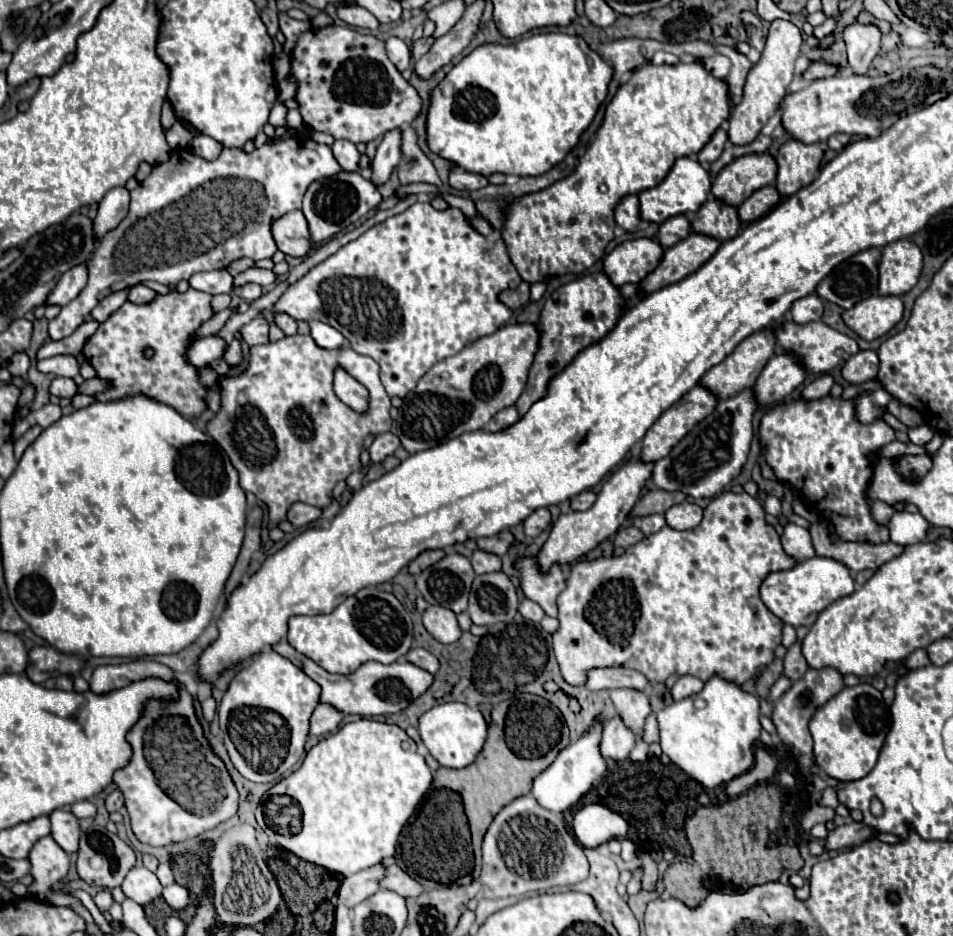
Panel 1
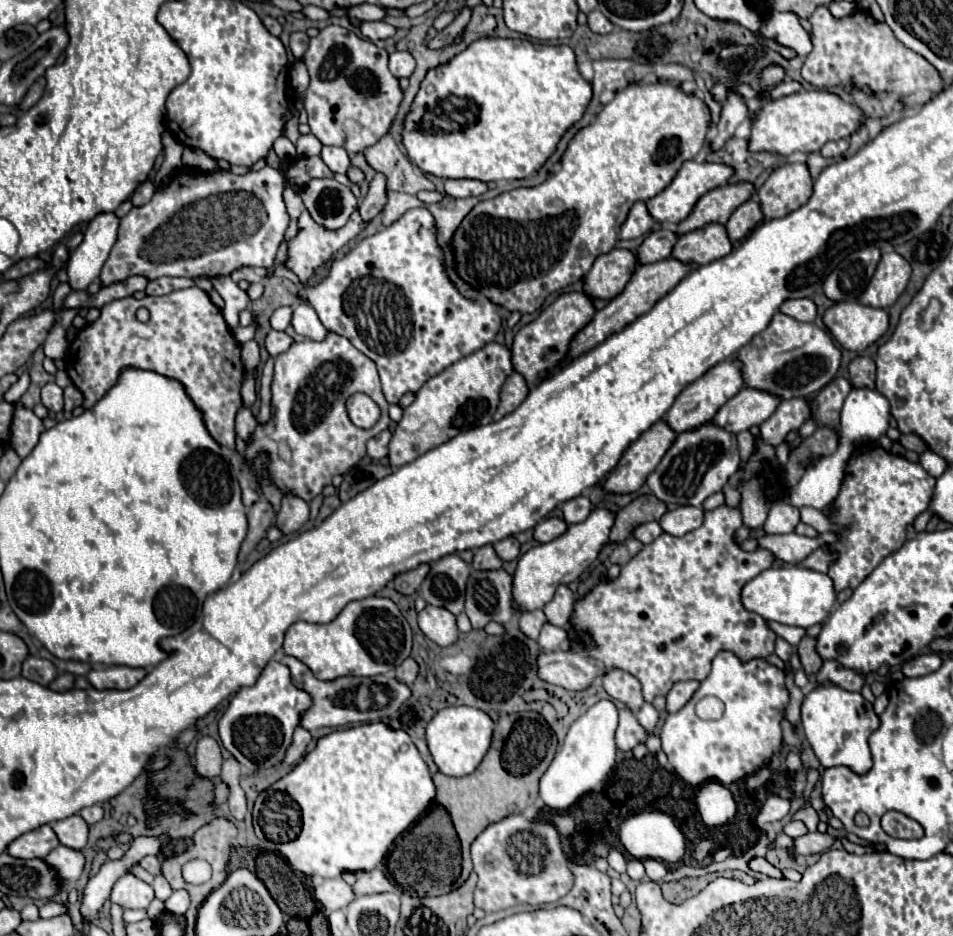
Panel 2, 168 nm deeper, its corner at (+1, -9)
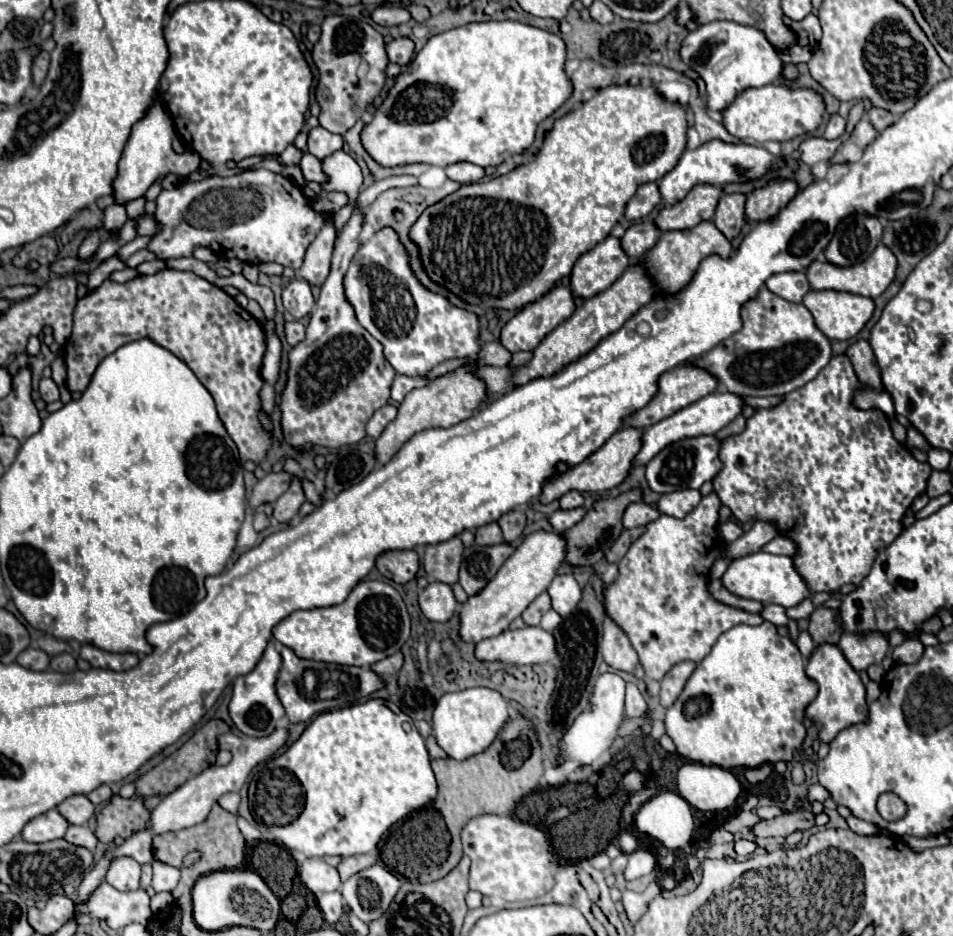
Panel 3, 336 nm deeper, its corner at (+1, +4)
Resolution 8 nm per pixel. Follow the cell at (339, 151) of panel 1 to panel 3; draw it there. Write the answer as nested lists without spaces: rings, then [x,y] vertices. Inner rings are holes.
[[[314,127],[308,131],[308,153],[312,153],[318,159],[326,159],[332,153],[340,151],[344,145],[344,139],[336,133],[326,131],[324,127]]]

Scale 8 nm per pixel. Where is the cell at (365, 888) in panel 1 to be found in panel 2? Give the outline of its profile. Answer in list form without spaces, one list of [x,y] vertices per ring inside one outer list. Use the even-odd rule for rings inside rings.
[[[322,878],[314,880],[314,896],[322,904],[322,910],[338,910],[346,908],[356,896],[352,888],[342,878]]]

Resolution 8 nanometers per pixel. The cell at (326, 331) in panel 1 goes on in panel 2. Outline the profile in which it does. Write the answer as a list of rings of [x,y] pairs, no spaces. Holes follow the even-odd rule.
[[[306,302],[294,306],[294,314],[292,314],[292,328],[296,330],[296,334],[306,336],[310,340],[324,340],[326,332],[318,314],[312,310],[312,306],[308,306]]]

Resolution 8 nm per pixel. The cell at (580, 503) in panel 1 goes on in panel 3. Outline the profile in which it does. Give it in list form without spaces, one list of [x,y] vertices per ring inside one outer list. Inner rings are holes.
[[[568,491],[560,497],[560,509],[576,509],[584,505],[584,497],[580,491]]]

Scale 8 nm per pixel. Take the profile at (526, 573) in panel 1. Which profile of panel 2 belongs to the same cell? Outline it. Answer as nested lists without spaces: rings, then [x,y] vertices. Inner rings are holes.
[[[560,586],[552,598],[552,602],[548,602],[544,606],[544,614],[548,618],[550,624],[554,626],[568,626],[570,618],[572,618],[572,612],[574,612],[574,604],[576,604],[576,598],[572,594],[572,590],[568,586]]]

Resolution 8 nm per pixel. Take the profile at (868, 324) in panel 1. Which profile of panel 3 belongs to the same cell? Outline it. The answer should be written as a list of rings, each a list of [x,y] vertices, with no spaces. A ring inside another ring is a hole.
[[[810,291],[802,301],[828,339],[852,339],[874,315],[870,297],[846,291]]]

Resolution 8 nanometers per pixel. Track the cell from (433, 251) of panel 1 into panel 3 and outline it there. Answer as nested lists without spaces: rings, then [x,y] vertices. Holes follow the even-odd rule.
[[[384,227],[374,233],[372,239],[360,245],[356,251],[346,275],[344,275],[344,293],[348,303],[352,305],[358,323],[382,343],[384,357],[394,367],[398,375],[420,377],[426,375],[438,363],[448,359],[464,359],[474,357],[480,351],[480,317],[472,311],[460,309],[452,305],[446,297],[426,289],[414,275],[410,267],[410,255],[406,247],[400,243],[398,233],[392,227]]]

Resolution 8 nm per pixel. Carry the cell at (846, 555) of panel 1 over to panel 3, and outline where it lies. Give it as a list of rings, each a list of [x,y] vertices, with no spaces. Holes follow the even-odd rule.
[[[778,535],[776,539],[772,539],[768,545],[764,545],[764,551],[766,553],[776,553],[776,555],[788,555],[788,557],[794,557],[798,553],[798,545],[788,539],[786,535]]]

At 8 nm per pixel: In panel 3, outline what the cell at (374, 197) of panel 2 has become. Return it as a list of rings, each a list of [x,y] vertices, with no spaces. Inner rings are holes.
[[[356,207],[352,211],[352,217],[348,219],[348,223],[336,235],[330,273],[320,289],[316,309],[312,311],[310,325],[306,327],[306,337],[288,351],[288,381],[280,395],[280,405],[278,405],[280,413],[282,413],[280,427],[282,427],[282,435],[284,435],[286,443],[298,451],[308,451],[314,445],[332,449],[332,447],[358,443],[366,435],[366,431],[364,431],[366,421],[374,415],[376,409],[388,405],[390,387],[396,377],[396,371],[392,369],[392,365],[388,365],[388,361],[384,361],[382,345],[356,321],[352,307],[348,305],[348,301],[344,301],[342,277],[358,249],[358,235],[362,231],[362,223],[364,223],[364,211],[360,207]]]

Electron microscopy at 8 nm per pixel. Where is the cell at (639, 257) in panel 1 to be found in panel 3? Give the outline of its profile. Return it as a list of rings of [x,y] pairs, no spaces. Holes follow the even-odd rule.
[[[606,237],[596,249],[584,253],[584,257],[576,261],[570,275],[570,287],[576,297],[590,299],[608,289],[624,273],[628,263],[630,259],[622,249],[620,239]]]

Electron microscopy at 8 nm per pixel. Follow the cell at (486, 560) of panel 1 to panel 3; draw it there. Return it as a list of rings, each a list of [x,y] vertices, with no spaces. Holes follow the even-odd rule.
[[[498,523],[492,525],[484,525],[484,529],[476,529],[476,545],[500,545],[502,539],[502,531],[498,527]]]

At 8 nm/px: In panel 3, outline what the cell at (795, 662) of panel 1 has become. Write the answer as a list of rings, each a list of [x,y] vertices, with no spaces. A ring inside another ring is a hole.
[[[818,607],[812,615],[810,615],[810,625],[808,625],[808,633],[810,637],[814,639],[816,645],[824,645],[824,643],[830,643],[830,645],[836,645],[840,635],[842,635],[842,629],[840,625],[836,623],[834,619],[836,611],[832,609],[822,609]]]

